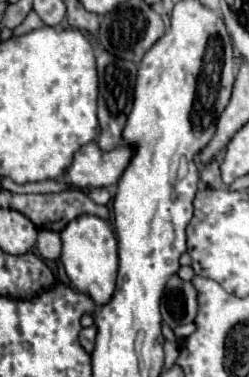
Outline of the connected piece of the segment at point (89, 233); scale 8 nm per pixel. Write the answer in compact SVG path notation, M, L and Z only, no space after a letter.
M80 215L74 221L70 221L62 229L62 263L74 289L90 295L96 305L108 303L110 295L114 293L118 273L116 237L108 221L96 215Z

